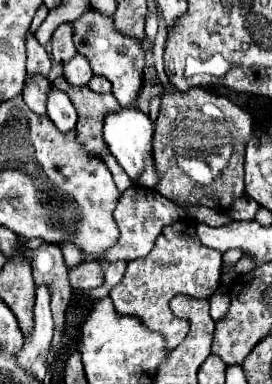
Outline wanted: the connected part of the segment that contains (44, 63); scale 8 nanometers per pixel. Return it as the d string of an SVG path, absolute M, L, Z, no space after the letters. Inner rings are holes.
M28 34L26 38L26 50L28 50L28 76L36 76L36 74L48 76L52 62L46 50L38 44L38 40L32 34Z

